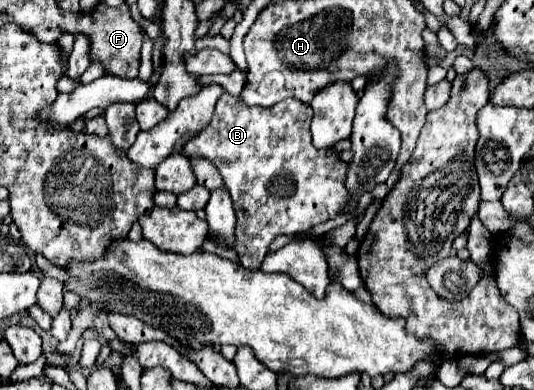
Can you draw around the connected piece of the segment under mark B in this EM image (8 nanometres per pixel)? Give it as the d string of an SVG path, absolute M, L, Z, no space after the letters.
M222 94L216 102L216 112L210 122L210 128L202 130L198 136L190 138L184 146L184 154L190 158L208 158L222 174L226 184L232 184L232 202L236 210L236 242L234 250L240 254L240 264L250 270L258 270L270 242L280 234L302 234L322 222L332 220L342 214L348 204L346 188L346 170L338 154L332 148L314 148L310 140L310 104L302 104L294 98L286 98L270 108L246 106L240 98Z

